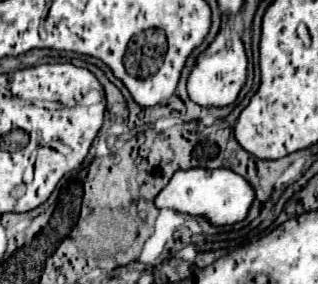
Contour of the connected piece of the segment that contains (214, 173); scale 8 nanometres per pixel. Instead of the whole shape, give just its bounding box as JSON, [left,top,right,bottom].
[156,169,254,225]

